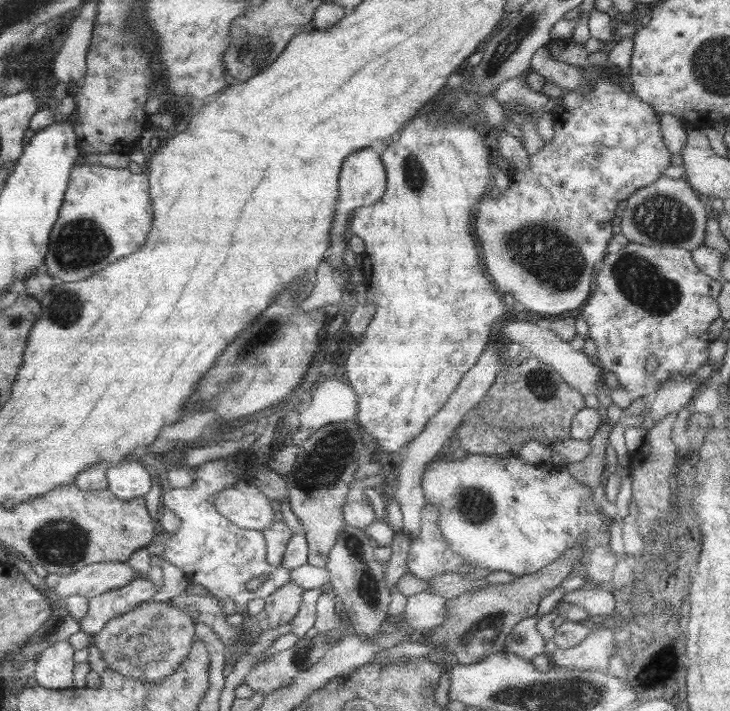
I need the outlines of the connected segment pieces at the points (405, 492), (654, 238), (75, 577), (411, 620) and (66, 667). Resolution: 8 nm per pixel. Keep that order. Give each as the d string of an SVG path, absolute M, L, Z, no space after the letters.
M494 344L484 349L478 362L467 370L462 377L462 380L458 383L456 390L448 398L448 402L442 406L442 409L438 413L434 414L426 427L423 428L423 432L420 432L419 436L416 436L412 442L406 445L406 455L400 463L396 465L398 486L394 490L393 496L399 502L402 514L403 514L403 532L412 539L412 537L418 536L420 531L420 525L422 524L422 511L426 507L426 497L424 496L421 478L426 470L426 466L432 463L432 460L438 456L438 452L442 450L442 446L446 442L450 441L450 437L455 432L454 428L458 428L462 423L462 418L466 416L468 410L472 410L482 402L482 398L488 394L492 383L496 380L496 375L500 368L504 368L505 363L505 348L500 344Z
M660 175L653 184L639 189L626 200L624 215L620 220L621 233L629 242L691 251L703 245L709 220L706 207L703 197L689 186L685 177L674 180Z
M102 562L83 566L68 575L48 573L45 584L63 600L70 596L89 599L120 588L138 576L128 562Z
M421 591L406 598L406 608L399 622L405 627L431 631L438 627L448 616L447 598Z
M64 640L38 655L34 673L38 685L53 689L69 689L74 686L74 652L69 640Z

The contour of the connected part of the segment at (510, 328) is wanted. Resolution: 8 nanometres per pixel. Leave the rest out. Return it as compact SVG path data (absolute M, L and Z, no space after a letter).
M508 318L506 324L500 328L500 334L504 334L512 343L520 344L524 350L528 351L529 355L553 366L558 371L558 374L580 394L596 396L598 386L604 386L603 368L598 367L596 360L591 359L583 351L574 350L574 347L569 342L564 342L564 340L558 338L555 332L550 329L540 328L536 323L526 322L526 320L512 321L511 318Z

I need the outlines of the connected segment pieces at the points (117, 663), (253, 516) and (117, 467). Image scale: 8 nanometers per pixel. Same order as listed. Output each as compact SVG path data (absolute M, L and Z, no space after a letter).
M150 600L108 620L101 632L91 636L91 640L100 648L110 670L136 680L158 684L173 673L190 653L196 640L195 622L188 613L169 602Z
M246 480L224 488L214 496L214 505L230 522L248 530L270 528L276 505Z
M122 460L111 465L106 472L107 488L122 500L144 497L152 481L142 462Z

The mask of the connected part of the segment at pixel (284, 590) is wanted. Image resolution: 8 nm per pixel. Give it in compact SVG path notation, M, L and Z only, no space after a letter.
M288 581L267 596L264 601L264 610L269 618L268 628L273 629L290 622L299 611L302 594L305 591L302 585Z

